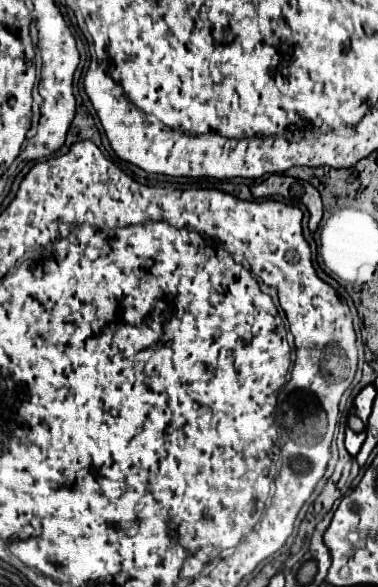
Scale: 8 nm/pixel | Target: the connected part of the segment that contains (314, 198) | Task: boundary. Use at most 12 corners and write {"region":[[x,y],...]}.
{"region":[[304,185],[300,201],[308,207],[308,229],[322,219],[322,201],[312,185]]}

